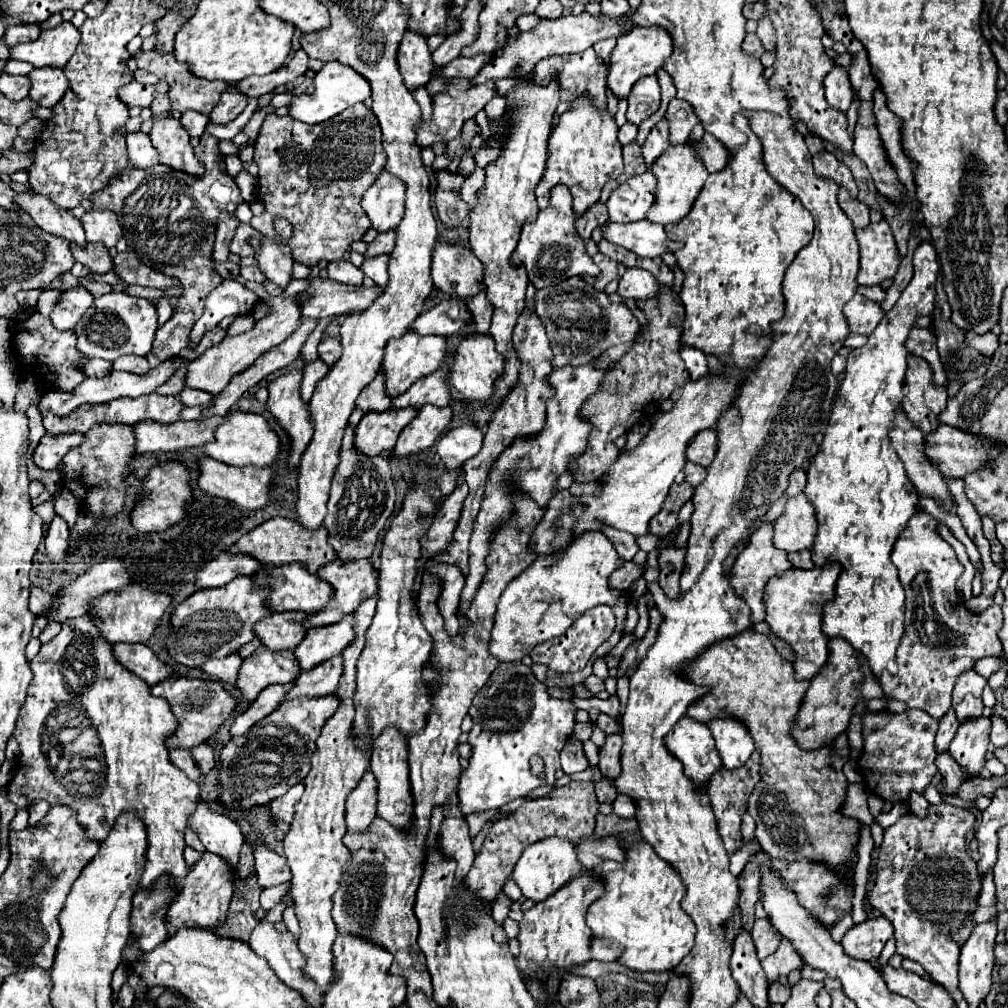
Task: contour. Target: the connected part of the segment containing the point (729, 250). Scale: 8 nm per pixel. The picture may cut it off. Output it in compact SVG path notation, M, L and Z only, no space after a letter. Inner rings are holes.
M750 133L748 143L736 149L728 165L720 173L712 173L704 183L690 213L678 223L668 225L666 235L672 241L682 241L684 247L674 251L674 257L684 271L684 283L680 299L686 307L682 323L680 345L700 349L704 355L716 355L722 363L734 367L752 367L772 343L770 323L784 317L782 279L796 253L812 239L814 221L810 211L788 193L778 181L774 181L762 161L762 147L756 135ZM762 329L762 335L756 331Z

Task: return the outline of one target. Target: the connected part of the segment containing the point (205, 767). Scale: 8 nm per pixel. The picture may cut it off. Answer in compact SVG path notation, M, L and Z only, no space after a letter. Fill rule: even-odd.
M198 745L190 753L192 753L192 759L196 761L196 765L200 767L202 773L208 773L210 769L216 767L216 759L214 759L214 753L212 753L210 745Z

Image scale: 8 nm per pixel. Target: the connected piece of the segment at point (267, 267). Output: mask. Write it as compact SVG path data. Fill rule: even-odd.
M262 237L260 245L254 249L254 259L266 279L280 285L282 289L286 289L286 285L292 281L294 259L290 255L288 245L278 243L270 237Z

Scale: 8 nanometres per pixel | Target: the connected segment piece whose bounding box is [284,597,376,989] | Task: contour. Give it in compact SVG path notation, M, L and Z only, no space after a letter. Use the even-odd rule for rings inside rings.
M376 597L366 599L356 609L356 637L352 645L342 651L344 657L344 677L340 677L340 689L336 689L336 697L340 697L340 705L336 713L324 723L320 737L316 739L316 751L310 759L310 773L304 779L304 795L296 803L296 813L292 819L292 829L284 837L284 853L288 865L292 869L292 889L290 895L294 899L294 911L300 921L300 939L298 947L306 957L304 973L312 977L322 989L326 989L334 977L332 971L332 943L338 935L336 925L332 921L332 895L340 887L340 877L344 867L348 865L350 853L342 843L346 833L344 821L344 805L348 793L358 785L360 777L370 769L370 753L372 743L352 741L352 721L354 721L354 691L356 691L356 661L364 649L364 633L372 623L376 611Z

